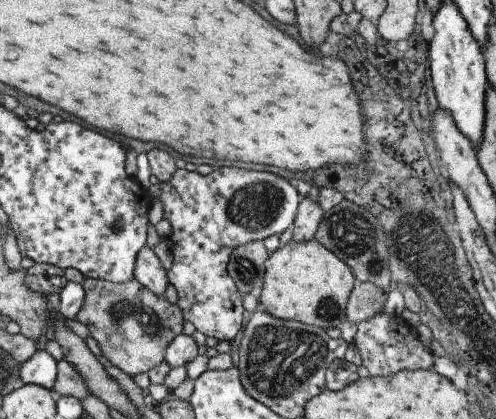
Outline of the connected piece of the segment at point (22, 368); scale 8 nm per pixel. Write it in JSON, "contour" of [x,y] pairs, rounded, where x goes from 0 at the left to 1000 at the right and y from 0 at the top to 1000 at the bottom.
{"contour":[[[75,835],[54,862],[38,871],[40,909],[48,916],[69,916],[103,931],[113,895],[115,864],[89,835]]]}

